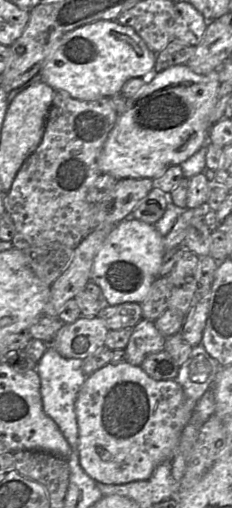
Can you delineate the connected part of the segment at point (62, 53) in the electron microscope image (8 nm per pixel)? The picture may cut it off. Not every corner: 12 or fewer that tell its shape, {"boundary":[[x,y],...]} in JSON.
{"boundary":[[99,20],[65,33],[39,74],[81,101],[154,69],[133,28]]}

